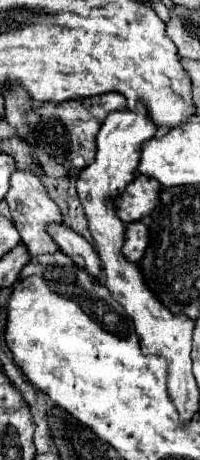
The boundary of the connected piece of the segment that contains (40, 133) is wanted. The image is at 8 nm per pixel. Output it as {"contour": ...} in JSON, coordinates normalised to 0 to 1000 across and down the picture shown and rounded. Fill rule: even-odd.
{"contour":[[[530,202],[430,215],[360,215],[290,228],[190,228],[170,233],[180,246],[200,246],[210,263],[190,267],[190,280],[170,280],[180,315],[290,359],[350,367],[400,367],[400,359],[450,359],[470,350],[480,333],[480,289],[530,259],[540,246],[620,237],[630,215],[600,202]]]}

